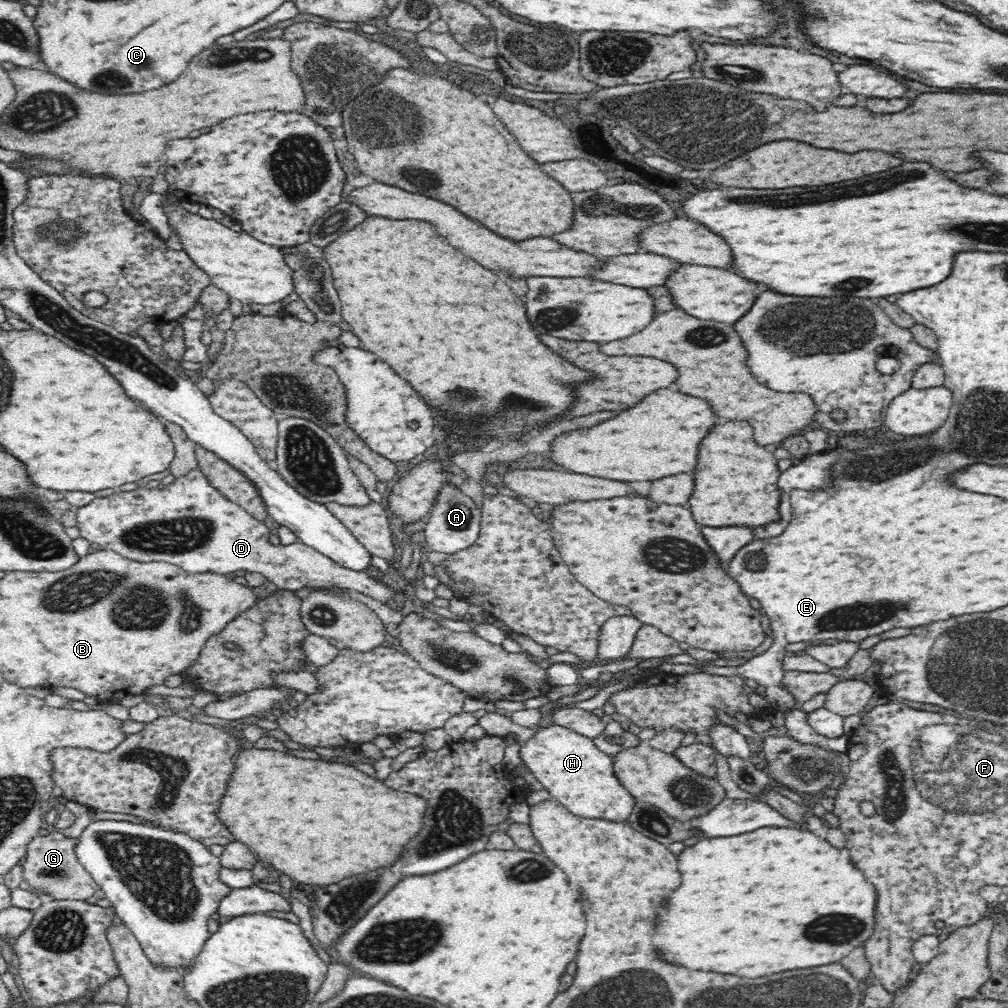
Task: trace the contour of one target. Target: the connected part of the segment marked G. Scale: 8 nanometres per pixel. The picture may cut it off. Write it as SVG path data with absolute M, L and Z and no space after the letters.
M56 827L49 834L36 835L27 844L26 860L22 864L22 880L36 890L58 901L84 901L99 888L90 873L76 860L76 839L65 837Z

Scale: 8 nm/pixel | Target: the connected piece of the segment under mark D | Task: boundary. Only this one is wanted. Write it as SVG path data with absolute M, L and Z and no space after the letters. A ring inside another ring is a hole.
M199 469L174 479L163 489L138 487L133 491L115 490L112 495L95 498L90 504L74 508L80 536L89 543L98 544L102 550L111 550L124 558L136 562L169 562L181 566L192 573L216 573L228 575L231 572L258 572L266 576L279 589L287 591L302 588L334 589L346 588L362 592L381 603L385 602L393 591L380 581L374 581L364 571L352 570L324 556L313 546L298 540L292 544L275 546L270 543L270 529L263 521L256 520L240 505L228 500L216 490Z

